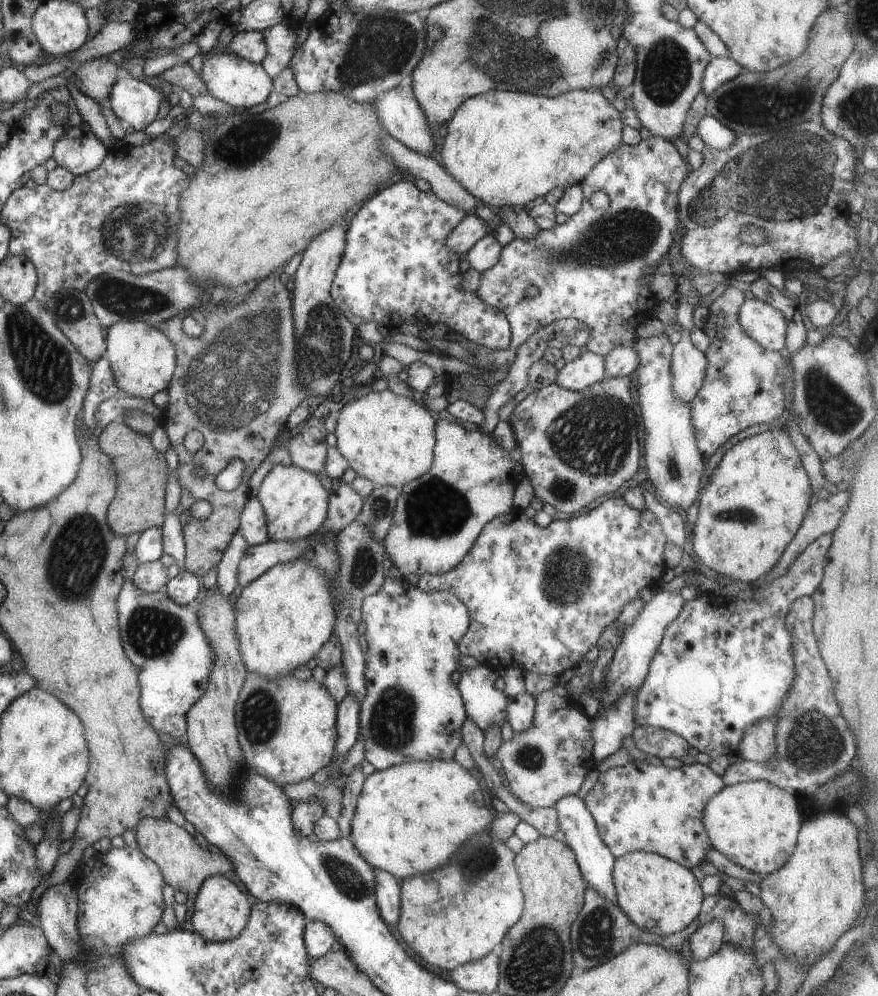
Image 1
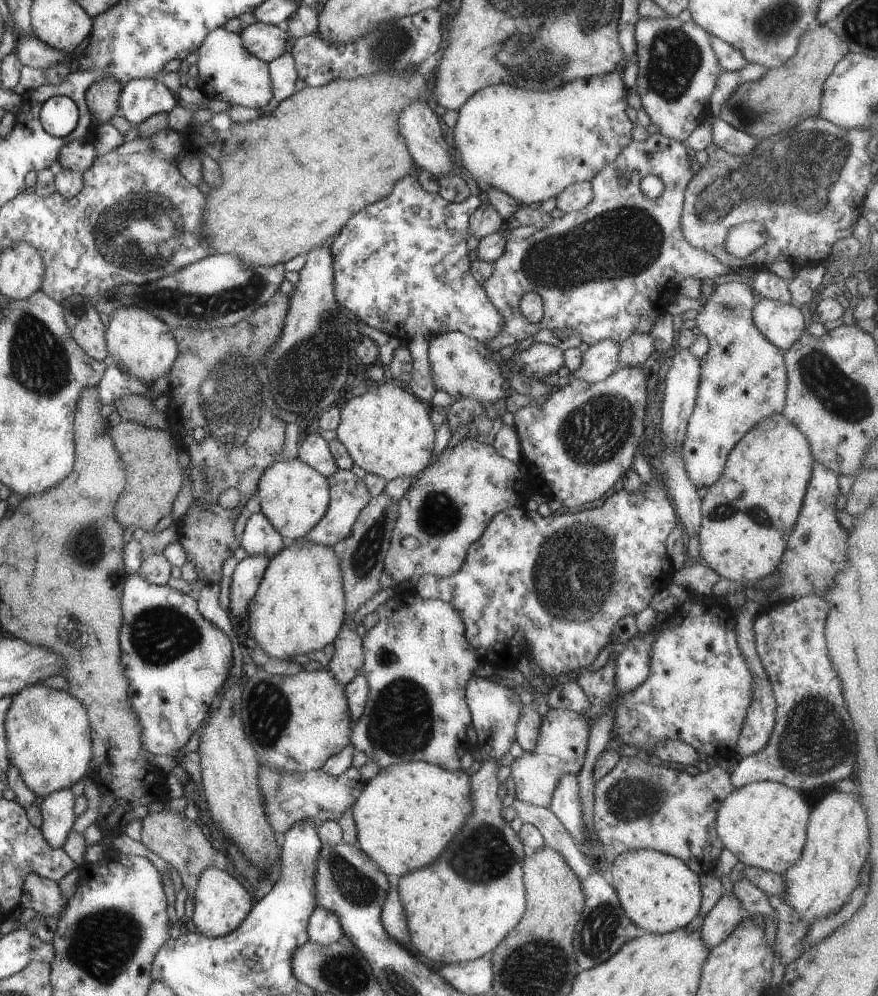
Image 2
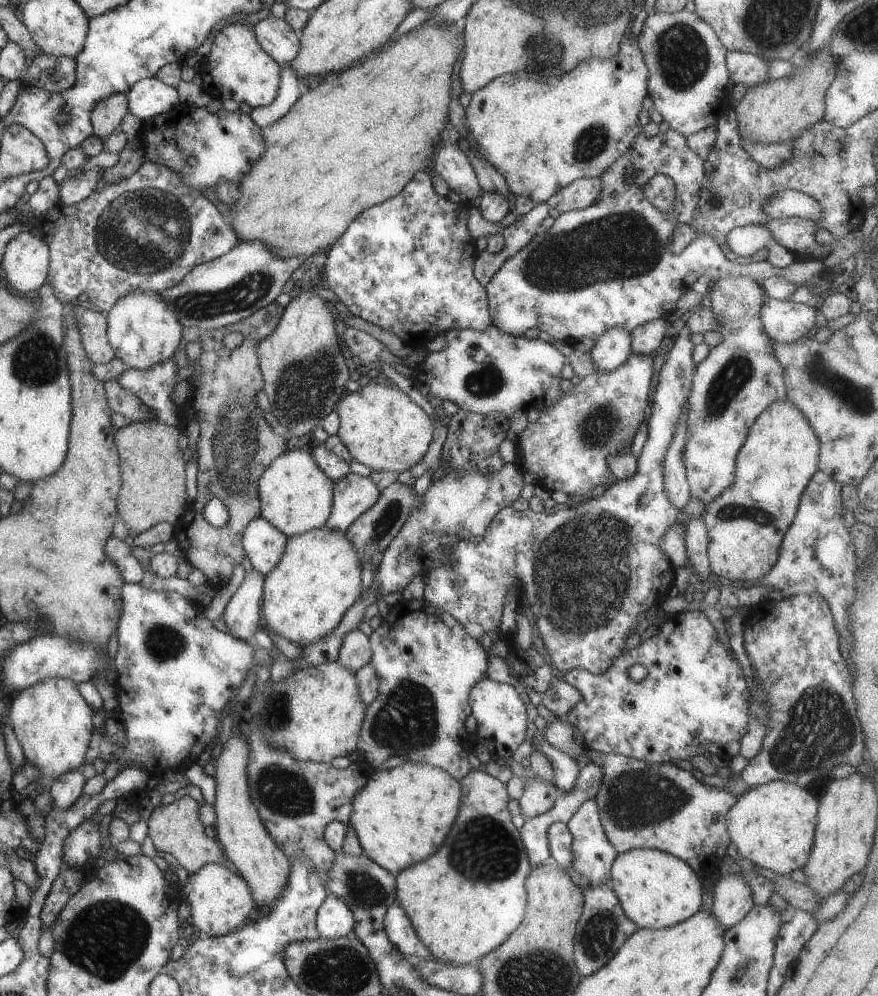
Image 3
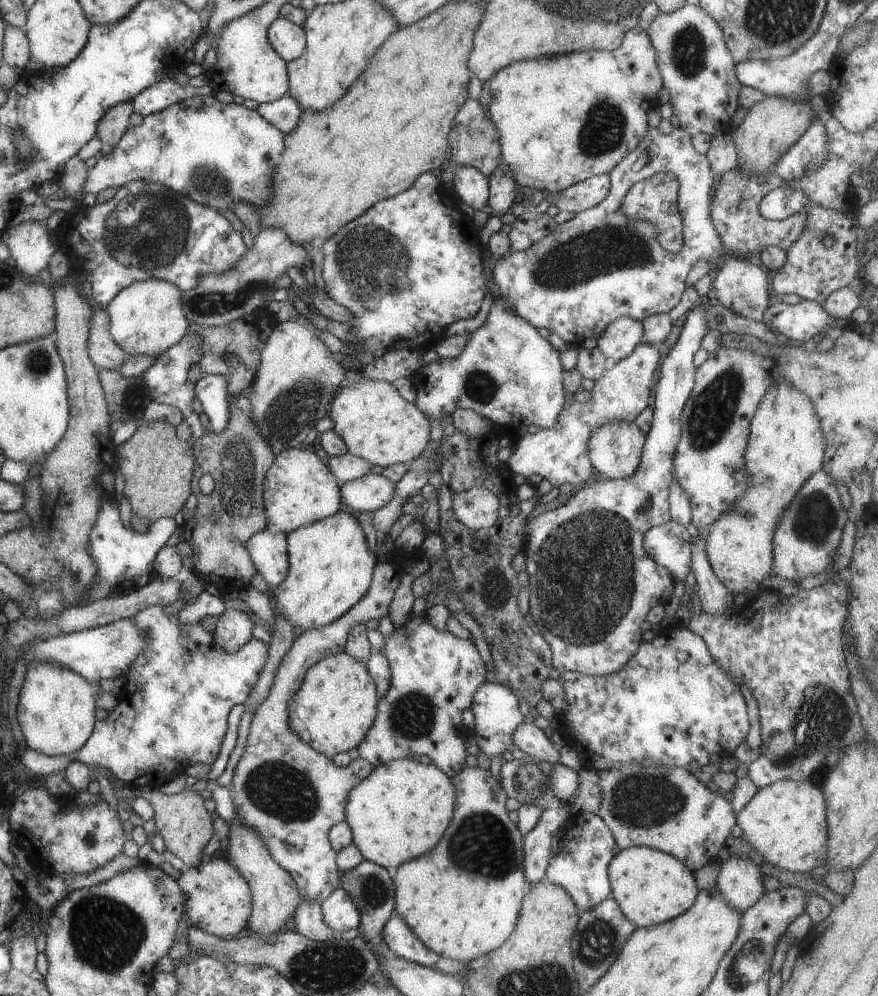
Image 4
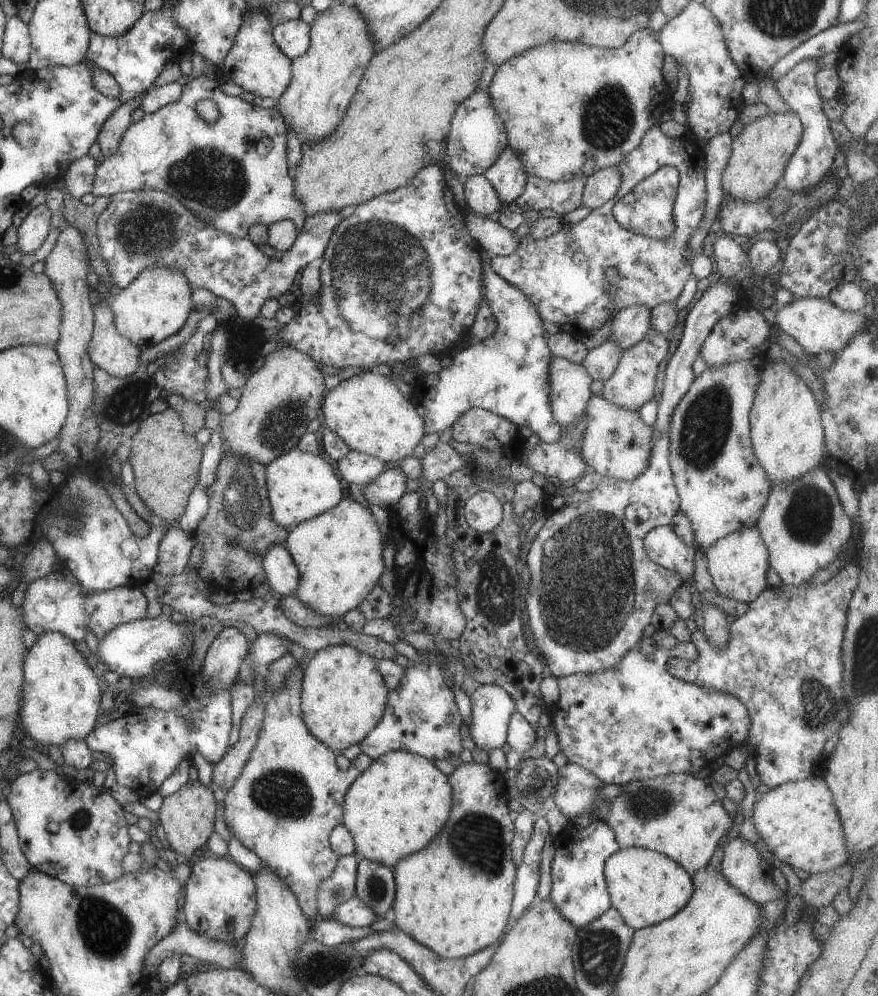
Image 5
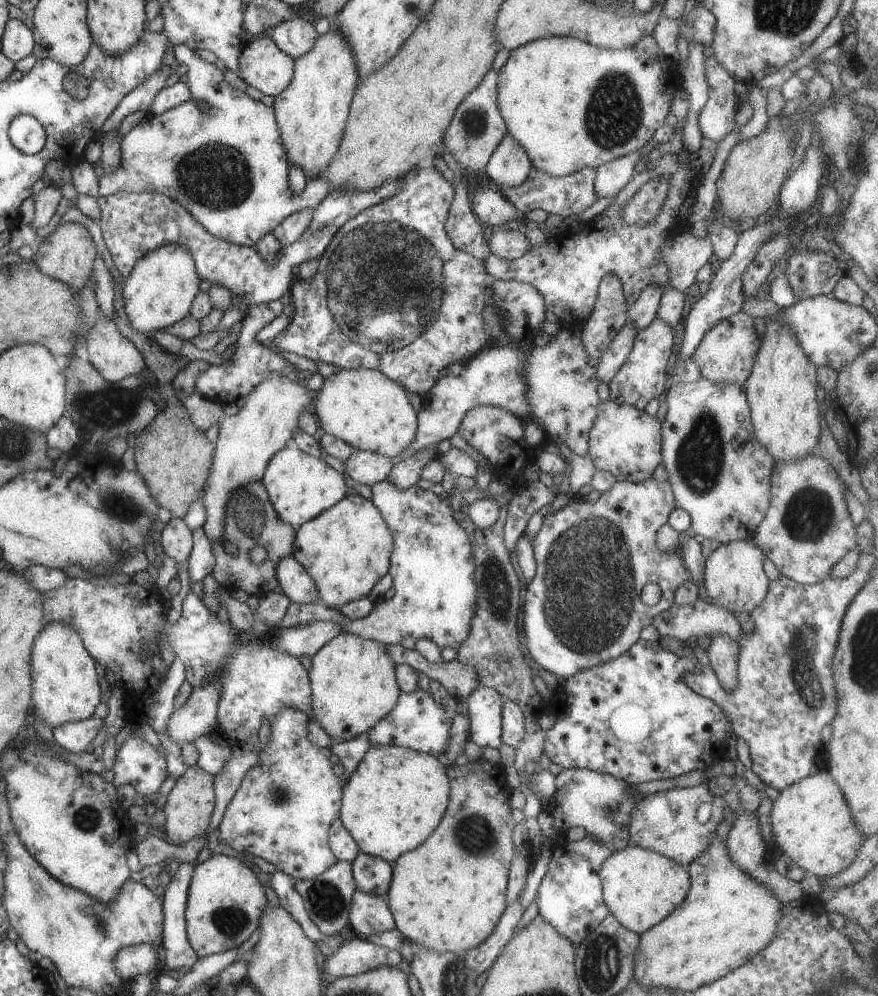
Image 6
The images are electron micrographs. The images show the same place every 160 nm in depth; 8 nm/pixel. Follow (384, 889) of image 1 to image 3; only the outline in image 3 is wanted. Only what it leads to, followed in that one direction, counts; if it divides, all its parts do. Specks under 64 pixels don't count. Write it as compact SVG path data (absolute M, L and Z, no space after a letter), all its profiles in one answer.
M397 901L389 906L384 914L382 923L389 942L405 956L409 955L414 960L435 960L434 956L430 954L429 950L418 939L410 923L410 918L405 914L405 911L399 906Z

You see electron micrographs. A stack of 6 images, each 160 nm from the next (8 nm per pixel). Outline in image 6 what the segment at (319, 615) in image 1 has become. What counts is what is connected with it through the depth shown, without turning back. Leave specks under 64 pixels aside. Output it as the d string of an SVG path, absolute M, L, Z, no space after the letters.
M356 494L344 495L332 507L298 526L294 531L291 556L312 578L319 602L332 609L338 609L349 601L367 596L375 582L388 572L391 551L392 534L382 514L370 500Z

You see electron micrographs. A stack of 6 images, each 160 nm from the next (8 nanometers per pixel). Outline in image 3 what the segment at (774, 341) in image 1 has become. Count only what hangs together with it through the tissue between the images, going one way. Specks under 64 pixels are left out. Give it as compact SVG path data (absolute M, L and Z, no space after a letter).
M769 299L761 305L760 319L769 339L787 344L815 328L815 308L789 299Z

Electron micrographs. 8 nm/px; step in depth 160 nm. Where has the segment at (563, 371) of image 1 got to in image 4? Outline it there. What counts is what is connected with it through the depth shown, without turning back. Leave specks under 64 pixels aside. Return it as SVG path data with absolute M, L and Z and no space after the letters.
M620 316L612 320L596 338L598 349L604 354L608 365L625 358L643 336L642 321Z

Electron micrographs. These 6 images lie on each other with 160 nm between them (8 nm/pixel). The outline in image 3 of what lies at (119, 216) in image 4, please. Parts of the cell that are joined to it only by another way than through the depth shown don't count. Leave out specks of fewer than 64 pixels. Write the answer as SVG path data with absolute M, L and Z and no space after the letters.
M144 160L137 170L127 173L119 182L107 184L102 190L89 193L89 196L86 196L81 202L71 205L55 204L55 206L52 206L49 210L45 210L41 216L37 216L37 214L29 208L29 204L25 202L18 203L17 208L14 209L15 213L17 213L17 218L15 218L16 222L31 224L29 232L36 234L39 240L47 244L49 264L46 278L57 300L67 308L76 302L76 298L79 294L85 292L88 296L88 304L90 304L93 309L98 309L105 314L118 298L126 296L129 292L157 293L161 290L171 288L171 286L177 284L189 270L193 270L198 264L215 260L227 254L239 243L238 234L232 229L230 222L226 219L226 216L221 213L220 209L216 208L209 200L203 197L199 190L191 188L188 184L183 184L183 179L184 177L175 174L175 172L171 172L169 168L163 168L161 164Z

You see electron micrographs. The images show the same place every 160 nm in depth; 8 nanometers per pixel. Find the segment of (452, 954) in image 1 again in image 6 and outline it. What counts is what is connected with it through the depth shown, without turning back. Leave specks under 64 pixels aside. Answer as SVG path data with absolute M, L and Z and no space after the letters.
M481 760L464 765L453 764L446 773L449 792L441 820L417 848L400 854L393 861L385 895L395 929L412 945L439 953L458 953L481 944L493 932L506 907L508 872L516 844L511 838L514 822L508 801L512 789L507 785L504 767Z

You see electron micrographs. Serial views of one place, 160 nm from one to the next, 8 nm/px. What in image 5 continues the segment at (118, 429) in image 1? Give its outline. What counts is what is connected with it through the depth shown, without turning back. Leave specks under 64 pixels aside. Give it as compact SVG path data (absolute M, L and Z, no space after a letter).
M169 406L162 412L149 413L149 416L141 421L137 432L133 434L130 441L131 449L128 462L134 474L134 486L138 497L155 516L166 520L168 523L177 520L184 513L189 493L196 485L203 445L195 441L194 435L183 432L179 413Z

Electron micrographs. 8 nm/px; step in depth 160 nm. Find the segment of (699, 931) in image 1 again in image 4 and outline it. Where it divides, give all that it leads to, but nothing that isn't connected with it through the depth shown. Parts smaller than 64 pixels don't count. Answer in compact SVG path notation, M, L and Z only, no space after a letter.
M723 854L715 886L730 907L745 912L764 893L760 865L748 856Z

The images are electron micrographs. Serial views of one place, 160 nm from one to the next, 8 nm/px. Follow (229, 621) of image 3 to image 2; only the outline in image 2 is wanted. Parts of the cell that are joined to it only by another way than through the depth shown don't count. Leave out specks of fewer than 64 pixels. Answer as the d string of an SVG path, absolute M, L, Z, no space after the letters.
M260 555L245 556L237 562L230 581L229 611L233 618L241 618L247 608L257 586L261 582L269 558Z

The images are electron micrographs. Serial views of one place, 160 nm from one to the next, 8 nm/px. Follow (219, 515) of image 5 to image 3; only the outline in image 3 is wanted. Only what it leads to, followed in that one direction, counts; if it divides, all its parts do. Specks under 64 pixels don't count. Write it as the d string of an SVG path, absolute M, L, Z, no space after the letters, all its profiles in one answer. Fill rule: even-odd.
M271 301L247 318L215 330L182 328L181 340L171 358L177 368L191 367L194 370L192 377L186 379L189 392L186 401L180 407L183 411L181 418L185 422L197 421L200 426L199 442L196 444L196 498L188 506L186 513L174 524L173 539L179 545L183 559L203 573L205 584L211 590L221 588L231 578L233 566L240 564L245 556L242 547L244 528L253 518L259 517L260 512L258 478L277 456L289 448L290 441L271 431L271 427L253 401L255 393L262 389L263 384L256 348L258 342L277 326L283 311L283 307ZM213 497L218 498L227 509L227 522L223 526L209 526L203 520L203 505Z

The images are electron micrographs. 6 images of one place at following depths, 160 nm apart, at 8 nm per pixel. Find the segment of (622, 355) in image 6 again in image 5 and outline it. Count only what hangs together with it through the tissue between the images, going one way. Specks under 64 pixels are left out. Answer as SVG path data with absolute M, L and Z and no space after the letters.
M607 340L589 349L580 362L592 380L607 380L613 374L623 349L613 340Z

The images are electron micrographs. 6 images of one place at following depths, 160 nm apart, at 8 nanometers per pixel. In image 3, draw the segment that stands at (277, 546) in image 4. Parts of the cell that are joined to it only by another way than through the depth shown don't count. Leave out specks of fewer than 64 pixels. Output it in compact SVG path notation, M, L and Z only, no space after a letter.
M255 517L244 528L242 547L252 568L265 576L281 558L286 539L266 520Z

